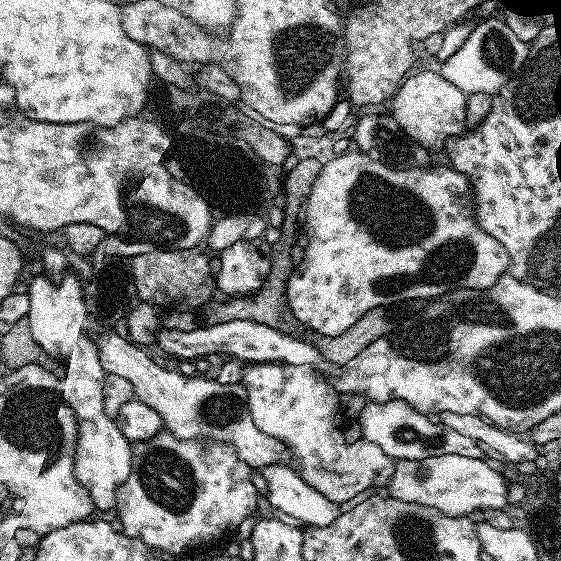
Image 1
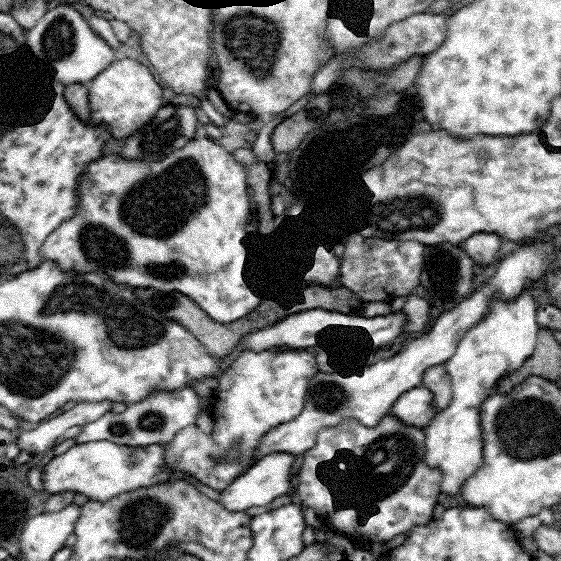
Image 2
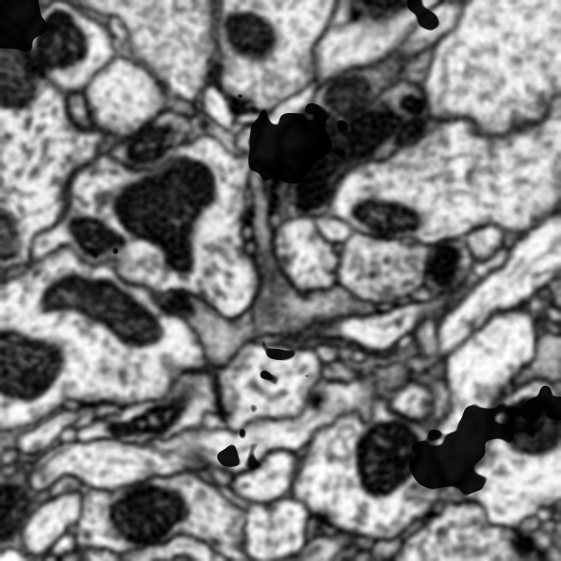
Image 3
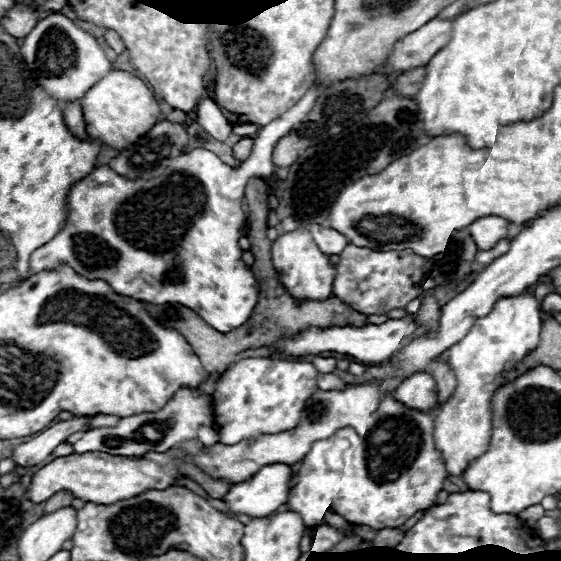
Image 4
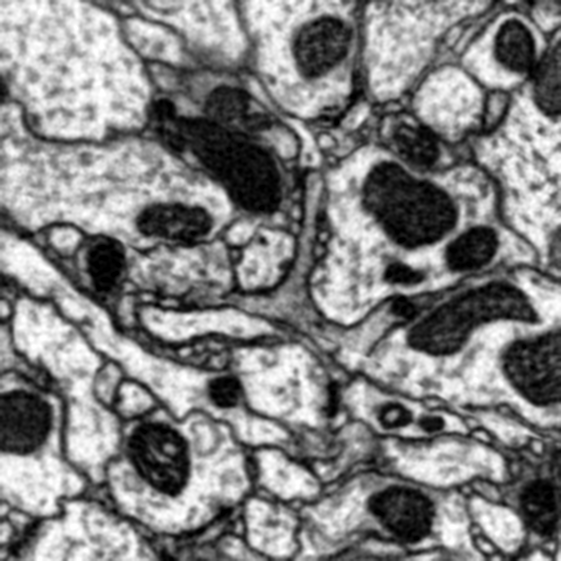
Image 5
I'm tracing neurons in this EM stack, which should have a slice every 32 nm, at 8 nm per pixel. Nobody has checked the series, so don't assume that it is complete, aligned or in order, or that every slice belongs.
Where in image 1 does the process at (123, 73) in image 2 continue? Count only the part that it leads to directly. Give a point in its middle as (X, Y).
(428, 108)

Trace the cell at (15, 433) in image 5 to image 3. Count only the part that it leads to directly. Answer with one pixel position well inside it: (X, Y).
(539, 450)

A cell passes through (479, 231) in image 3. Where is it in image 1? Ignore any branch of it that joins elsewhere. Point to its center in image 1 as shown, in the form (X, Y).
(83, 238)

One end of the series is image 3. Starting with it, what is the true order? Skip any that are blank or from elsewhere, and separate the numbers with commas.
3, 4, 5, 2, 1

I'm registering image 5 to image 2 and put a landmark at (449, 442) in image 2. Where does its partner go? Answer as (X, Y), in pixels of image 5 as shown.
(98, 436)

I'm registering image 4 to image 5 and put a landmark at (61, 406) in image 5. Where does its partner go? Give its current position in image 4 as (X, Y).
(490, 400)

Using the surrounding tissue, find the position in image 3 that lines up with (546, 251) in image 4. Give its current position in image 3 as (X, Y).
(542, 263)

